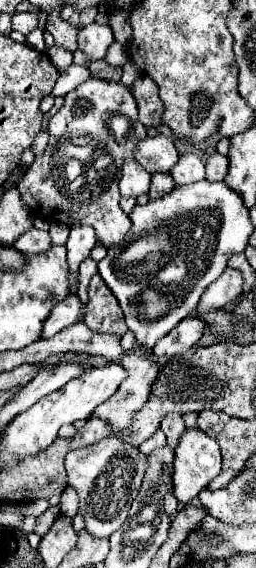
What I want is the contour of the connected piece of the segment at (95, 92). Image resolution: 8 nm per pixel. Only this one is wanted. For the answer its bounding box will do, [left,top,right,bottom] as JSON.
[17,77,147,247]

